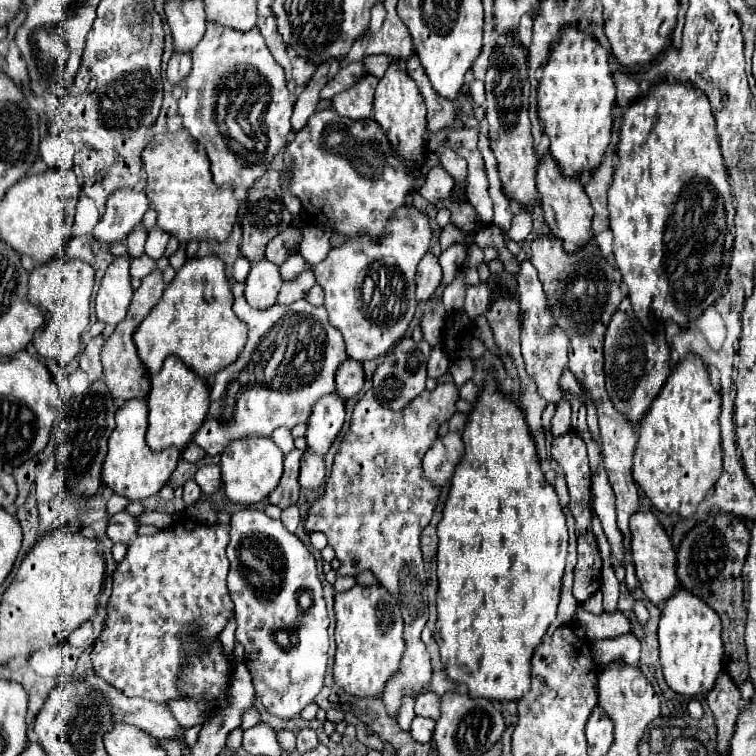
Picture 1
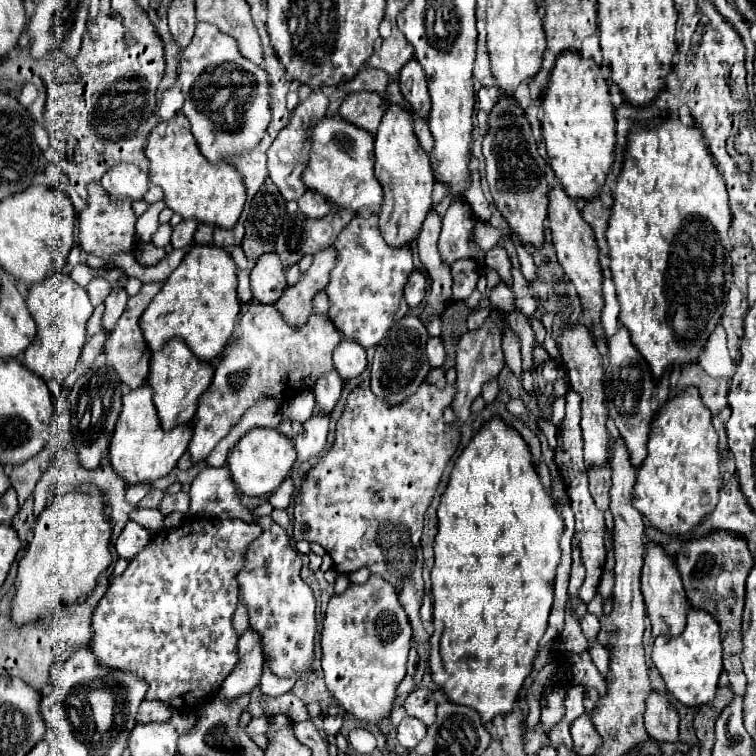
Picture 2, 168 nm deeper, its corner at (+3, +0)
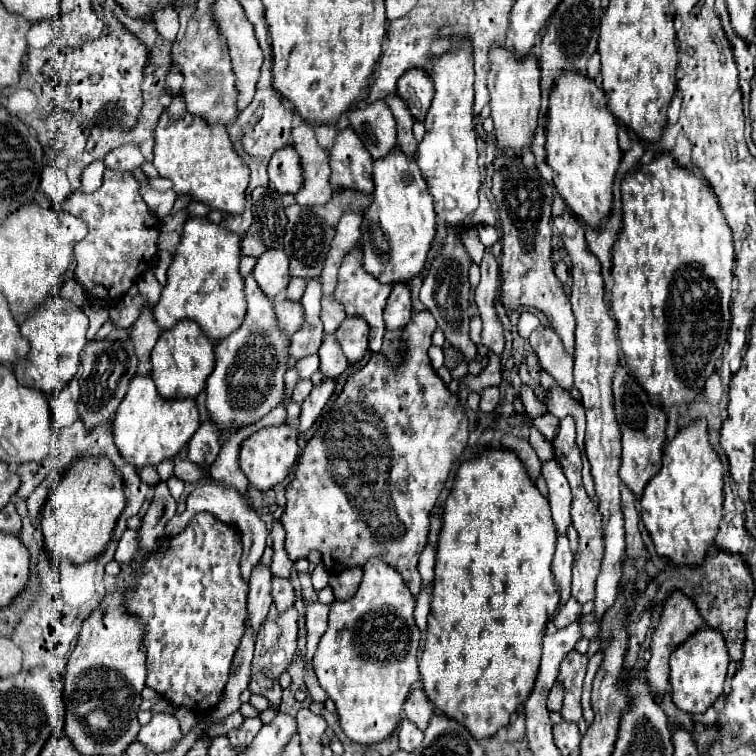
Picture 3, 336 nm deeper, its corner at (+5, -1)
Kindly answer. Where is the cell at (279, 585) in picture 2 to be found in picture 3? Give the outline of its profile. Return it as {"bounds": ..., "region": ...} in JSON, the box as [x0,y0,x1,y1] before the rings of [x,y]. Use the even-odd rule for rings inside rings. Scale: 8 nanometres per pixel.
{"bounds":[272,577,296,613],"region":[[[272,577],[272,599],[276,609],[280,609],[280,613],[286,613],[290,607],[294,607],[296,595],[294,595],[294,587],[290,579]]]}

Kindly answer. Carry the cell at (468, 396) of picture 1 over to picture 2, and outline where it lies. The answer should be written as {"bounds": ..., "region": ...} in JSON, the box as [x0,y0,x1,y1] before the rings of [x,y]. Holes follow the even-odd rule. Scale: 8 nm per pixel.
{"bounds":[481,379,499,404],"region":[[[493,379],[492,381],[486,383],[486,386],[482,390],[481,396],[484,398],[484,401],[489,404],[495,400],[499,390],[497,379]]]}

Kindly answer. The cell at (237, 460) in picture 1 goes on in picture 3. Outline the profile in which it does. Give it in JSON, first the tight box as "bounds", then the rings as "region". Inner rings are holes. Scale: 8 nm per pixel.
{"bounds":[240,425,298,491],"region":[[[280,425],[280,427],[266,427],[262,431],[252,433],[246,441],[240,445],[240,469],[246,475],[248,483],[258,487],[260,491],[268,491],[274,485],[282,483],[290,469],[298,461],[298,429],[290,425]]]}

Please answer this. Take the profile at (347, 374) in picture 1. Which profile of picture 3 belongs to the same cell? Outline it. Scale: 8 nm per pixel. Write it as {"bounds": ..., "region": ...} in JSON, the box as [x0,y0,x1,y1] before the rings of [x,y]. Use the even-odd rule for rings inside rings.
{"bounds":[336,317,368,363],"region":[[[348,317],[336,331],[336,339],[348,359],[348,363],[358,363],[368,349],[368,325],[358,317]]]}

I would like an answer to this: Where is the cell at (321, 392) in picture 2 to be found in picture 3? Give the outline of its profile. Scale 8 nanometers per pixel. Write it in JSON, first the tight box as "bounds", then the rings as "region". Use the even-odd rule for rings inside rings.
{"bounds":[320,335,348,379],"region":[[[326,335],[322,345],[320,345],[320,373],[322,377],[332,377],[332,379],[338,379],[344,369],[348,367],[348,361],[336,341],[334,335]]]}

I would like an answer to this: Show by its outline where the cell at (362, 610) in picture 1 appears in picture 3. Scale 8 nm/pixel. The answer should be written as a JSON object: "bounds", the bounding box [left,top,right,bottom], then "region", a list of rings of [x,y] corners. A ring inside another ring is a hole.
{"bounds":[314,559,420,745],"region":[[[372,559],[364,565],[364,579],[356,591],[356,595],[348,601],[334,601],[330,607],[328,629],[322,635],[316,655],[314,655],[314,673],[318,677],[320,687],[328,693],[328,697],[336,703],[340,725],[356,743],[374,745],[394,731],[404,713],[404,701],[410,691],[410,685],[420,679],[418,673],[418,641],[420,631],[414,625],[412,611],[416,599],[410,595],[398,571],[394,571],[388,563]]]}

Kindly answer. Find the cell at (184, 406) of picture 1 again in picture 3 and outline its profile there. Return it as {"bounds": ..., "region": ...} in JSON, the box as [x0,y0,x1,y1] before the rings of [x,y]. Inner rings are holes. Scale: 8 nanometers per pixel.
{"bounds":[152,321,214,399],"region":[[[180,321],[172,329],[164,331],[152,349],[152,379],[162,399],[196,399],[204,389],[208,375],[214,369],[214,343],[204,337],[200,327],[194,321]]]}

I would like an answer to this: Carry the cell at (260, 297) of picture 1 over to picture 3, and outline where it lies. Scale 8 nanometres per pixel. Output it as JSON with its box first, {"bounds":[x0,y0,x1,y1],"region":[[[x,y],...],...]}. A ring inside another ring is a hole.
{"bounds":[254,249,288,299],"region":[[[270,249],[260,255],[254,271],[256,283],[264,291],[266,297],[274,299],[282,289],[288,287],[288,257],[282,249]]]}

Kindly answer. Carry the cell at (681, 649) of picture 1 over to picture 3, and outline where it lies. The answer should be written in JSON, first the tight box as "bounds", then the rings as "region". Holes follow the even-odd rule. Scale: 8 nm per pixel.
{"bounds":[670,627,730,713],"region":[[[712,627],[696,631],[694,635],[690,635],[690,639],[678,645],[670,657],[670,685],[676,707],[686,713],[704,713],[724,689],[728,663],[730,657],[726,651],[724,637]]]}

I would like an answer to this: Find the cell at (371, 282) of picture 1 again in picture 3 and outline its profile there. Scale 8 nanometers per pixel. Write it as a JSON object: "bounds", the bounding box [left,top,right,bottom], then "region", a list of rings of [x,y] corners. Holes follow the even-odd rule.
{"bounds":[334,245,394,353],"region":[[[356,245],[342,259],[334,297],[336,297],[336,301],[340,301],[344,305],[346,317],[361,317],[369,323],[368,349],[372,353],[378,353],[380,352],[380,345],[382,345],[382,337],[386,333],[383,321],[384,307],[386,307],[386,301],[388,301],[388,293],[392,291],[394,285],[382,285],[380,281],[376,281],[376,277],[372,277],[372,273],[366,273],[362,257],[364,257],[364,253],[362,253],[360,245]]]}

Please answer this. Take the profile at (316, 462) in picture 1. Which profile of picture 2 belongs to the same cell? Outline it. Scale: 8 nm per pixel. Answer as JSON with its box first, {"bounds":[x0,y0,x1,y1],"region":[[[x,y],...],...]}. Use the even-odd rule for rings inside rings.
{"bounds":[294,412,330,460],"region":[[[316,412],[312,418],[308,418],[302,426],[304,430],[294,436],[294,444],[298,450],[298,460],[312,460],[318,458],[326,446],[326,436],[328,436],[328,422],[330,416]]]}

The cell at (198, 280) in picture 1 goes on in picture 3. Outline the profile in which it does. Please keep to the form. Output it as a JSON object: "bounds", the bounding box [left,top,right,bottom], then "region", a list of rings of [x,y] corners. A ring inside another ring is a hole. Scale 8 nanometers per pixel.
{"bounds":[152,219,246,343],"region":[[[188,219],[174,253],[174,261],[168,269],[168,281],[162,289],[162,297],[152,309],[152,315],[162,331],[170,329],[182,319],[192,319],[210,341],[218,343],[240,329],[246,313],[246,301],[242,291],[244,279],[238,273],[238,259],[238,235],[220,225],[208,223],[208,219]]]}

